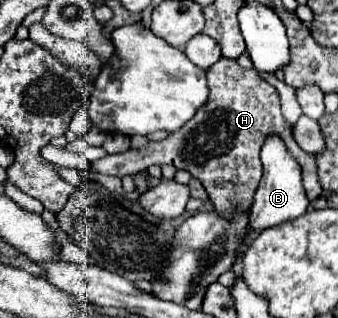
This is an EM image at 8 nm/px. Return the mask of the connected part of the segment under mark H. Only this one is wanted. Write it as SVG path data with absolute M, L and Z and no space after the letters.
M220 58L212 68L208 68L208 86L210 96L206 104L190 122L186 122L186 126L182 126L162 142L150 142L150 146L144 150L128 150L116 156L104 156L102 160L92 164L92 170L122 178L126 174L146 172L154 164L172 164L176 168L184 168L202 182L216 212L224 220L230 220L236 214L234 210L246 212L246 208L252 206L252 198L260 182L260 148L266 138L274 134L284 140L286 150L300 164L308 200L316 200L322 194L322 186L316 174L316 158L300 150L294 142L290 134L292 126L282 118L276 88L260 80L256 70L246 72L228 58Z

